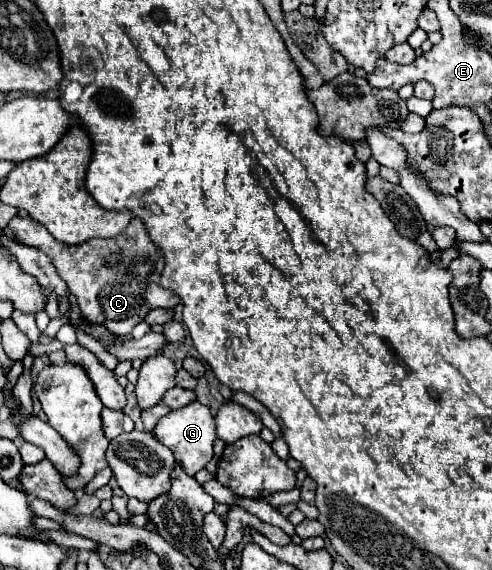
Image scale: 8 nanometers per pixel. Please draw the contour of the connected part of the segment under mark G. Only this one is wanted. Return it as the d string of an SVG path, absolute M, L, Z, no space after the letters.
M191 401L189 405L175 409L175 411L167 413L165 417L161 417L153 429L153 437L159 443L167 445L175 453L175 461L183 467L183 471L193 477L197 471L201 471L213 459L213 443L217 439L215 419L207 405L203 405L199 401Z

